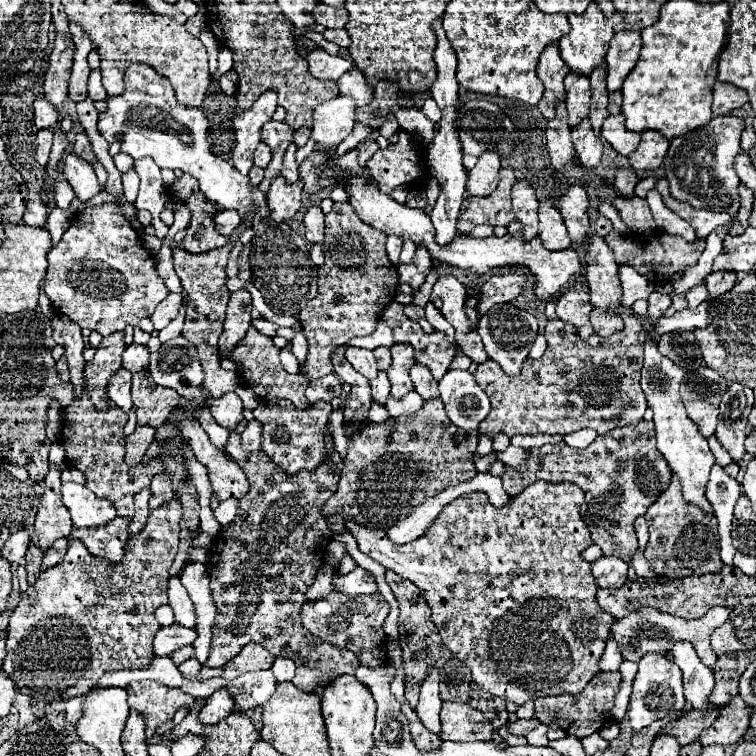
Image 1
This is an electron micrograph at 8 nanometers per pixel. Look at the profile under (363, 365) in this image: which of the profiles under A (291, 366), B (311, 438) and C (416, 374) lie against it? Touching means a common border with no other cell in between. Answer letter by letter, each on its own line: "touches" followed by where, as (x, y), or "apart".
A: apart
B: apart
C: apart

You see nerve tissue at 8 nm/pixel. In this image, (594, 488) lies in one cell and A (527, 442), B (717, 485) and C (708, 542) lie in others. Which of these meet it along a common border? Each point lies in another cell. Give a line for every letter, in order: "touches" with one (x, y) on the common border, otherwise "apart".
A: touches (545, 444)
B: apart
C: touches (659, 494)

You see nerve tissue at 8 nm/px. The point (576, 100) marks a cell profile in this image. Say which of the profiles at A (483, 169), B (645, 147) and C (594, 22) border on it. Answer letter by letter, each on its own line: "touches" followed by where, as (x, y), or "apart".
A: apart
B: apart
C: touches (579, 74)

